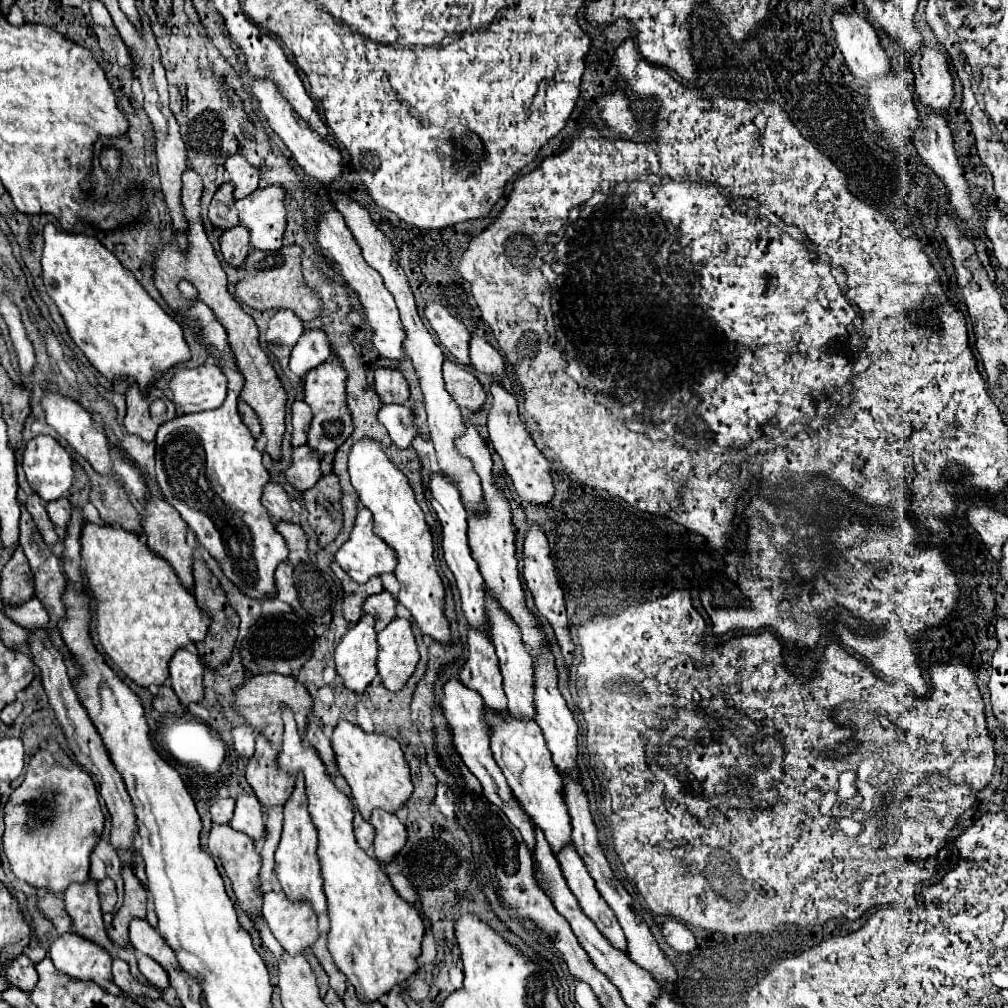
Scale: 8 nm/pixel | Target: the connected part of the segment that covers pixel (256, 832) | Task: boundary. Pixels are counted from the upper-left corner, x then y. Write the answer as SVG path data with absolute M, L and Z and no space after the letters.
M242 793L236 797L236 807L234 807L234 817L230 819L230 827L246 833L252 839L258 839L262 831L266 835L264 813L256 795Z

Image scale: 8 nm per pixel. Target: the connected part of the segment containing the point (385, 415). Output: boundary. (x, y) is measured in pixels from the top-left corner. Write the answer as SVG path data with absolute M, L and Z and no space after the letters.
M382 405L378 411L378 421L386 427L396 447L406 449L410 447L412 439L416 437L414 429L414 411L406 405Z

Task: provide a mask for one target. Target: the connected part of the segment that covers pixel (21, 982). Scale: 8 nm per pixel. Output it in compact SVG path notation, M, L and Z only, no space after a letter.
M18 955L12 961L12 965L8 967L6 979L8 979L8 983L12 987L24 989L24 991L32 991L36 981L38 981L38 973L36 973L36 969L32 967L32 961L26 955Z

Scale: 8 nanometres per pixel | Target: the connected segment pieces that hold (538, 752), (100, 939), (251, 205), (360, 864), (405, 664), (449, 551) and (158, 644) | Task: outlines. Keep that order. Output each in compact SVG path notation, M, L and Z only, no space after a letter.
M484 707L484 721L488 723L490 733L490 749L492 755L502 769L504 777L516 799L524 805L528 817L532 817L534 825L544 831L548 843L552 845L554 853L562 849L564 841L570 841L570 815L566 811L562 799L562 777L552 763L552 755L546 747L544 733L538 729L536 721L530 717L512 717L512 713L496 713L496 709Z
M86 881L82 885L72 883L68 887L68 891L64 893L64 909L68 911L70 919L72 919L72 931L76 931L76 935L100 945L102 949L106 949L110 955L116 955L120 959L124 959L130 965L130 973L144 985L150 985L138 971L136 965L136 951L126 945L126 947L118 947L112 943L112 939L108 937L106 929L104 929L104 921L102 921L102 911L100 911L100 903L98 903L98 891L96 891L96 881Z
M268 185L256 189L244 199L236 201L240 225L250 231L250 245L260 251L276 251L282 247L282 235L286 229L284 189L280 185Z
M288 707L282 709L282 719L284 741L276 761L282 773L296 775L302 771L306 777L308 811L318 829L318 857L322 865L324 893L328 897L328 949L336 967L354 985L360 1001L376 1001L394 985L404 983L412 973L416 973L424 921L418 909L396 893L380 863L356 845L350 797L332 783L328 771L324 771L320 755L312 747L304 747L302 735L298 733L296 721Z
M394 619L378 633L378 675L388 691L398 691L412 675L420 655L408 619Z
M434 467L430 471L430 491L432 491L432 509L438 515L438 521L442 525L442 549L444 549L444 559L450 567L450 571L456 577L460 595L462 595L462 611L468 619L468 623L476 629L486 629L486 611L484 611L484 603L486 603L486 591L484 591L484 579L478 571L476 561L472 559L472 551L468 545L468 525L466 525L466 509L462 505L462 497L460 491L456 489L456 485L452 483L452 479L446 473L438 473L440 469Z
M84 523L80 547L88 589L96 599L96 633L104 653L136 685L162 685L168 679L168 661L174 651L202 641L210 619L196 607L194 595L180 585L172 567L154 555L136 533Z

